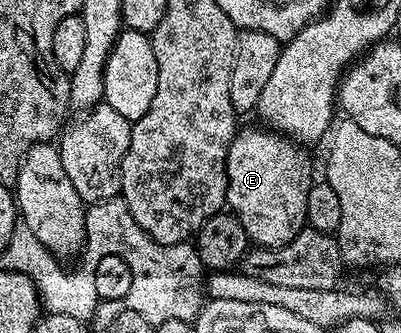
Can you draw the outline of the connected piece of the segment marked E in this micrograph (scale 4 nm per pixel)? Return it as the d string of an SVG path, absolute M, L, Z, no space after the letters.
M267 127L241 128L230 143L226 159L227 208L246 227L253 246L280 249L306 228L306 195L314 183L312 161L305 146L279 135Z

